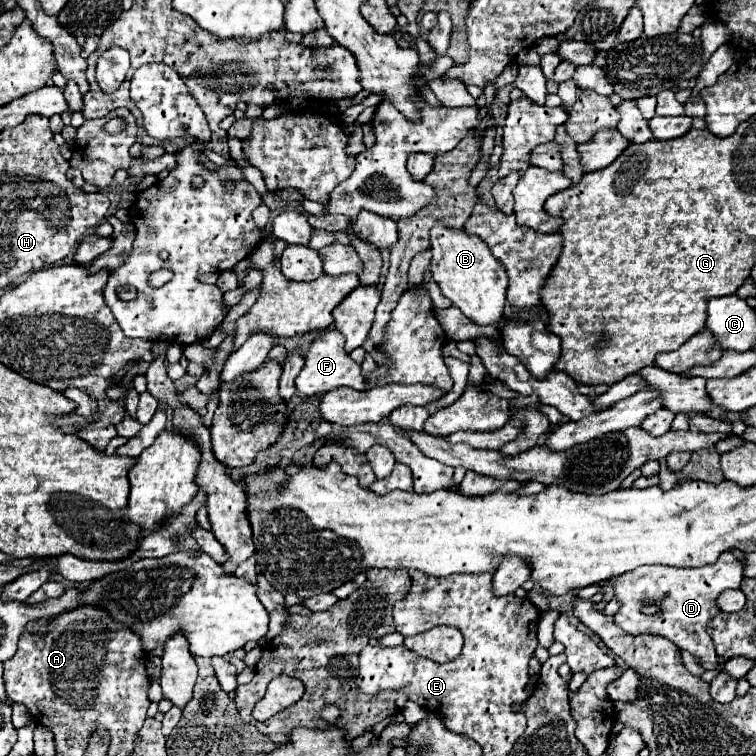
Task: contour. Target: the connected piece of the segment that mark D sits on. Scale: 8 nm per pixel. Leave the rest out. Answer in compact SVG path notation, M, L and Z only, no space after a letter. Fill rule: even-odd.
M724 552L714 564L700 568L672 568L672 566L642 566L622 576L614 576L608 584L614 588L614 598L620 608L612 616L616 626L632 636L652 634L674 642L680 650L694 654L704 668L716 666L716 652L712 636L708 634L708 622L720 614L718 596L724 590L738 588L742 584L744 566L730 554ZM644 606L656 606L658 612L644 614Z

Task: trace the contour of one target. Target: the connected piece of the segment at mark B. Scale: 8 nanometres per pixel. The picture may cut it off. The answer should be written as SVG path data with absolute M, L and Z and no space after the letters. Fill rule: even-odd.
M436 222L436 226L430 230L430 242L432 276L442 294L474 324L498 326L504 320L508 276L502 262L492 256L486 242L478 236L468 236L464 230L452 230L442 222Z

